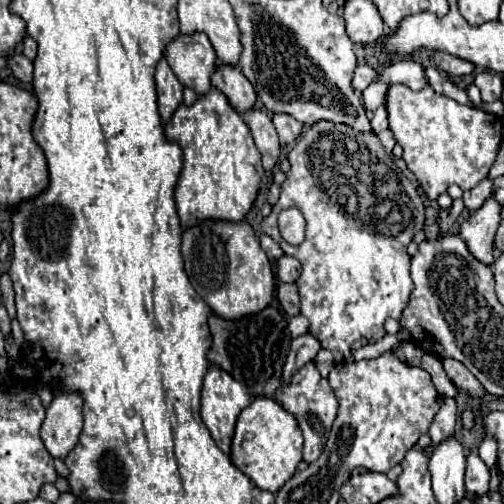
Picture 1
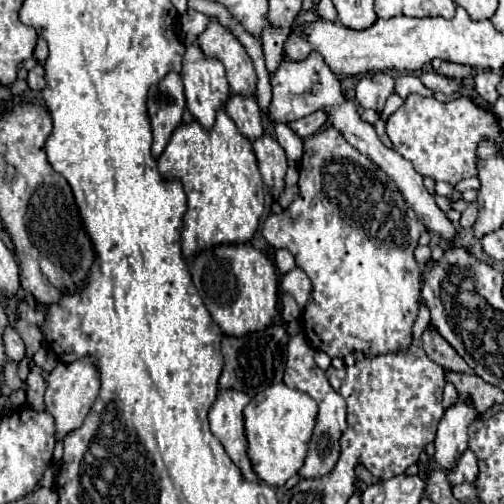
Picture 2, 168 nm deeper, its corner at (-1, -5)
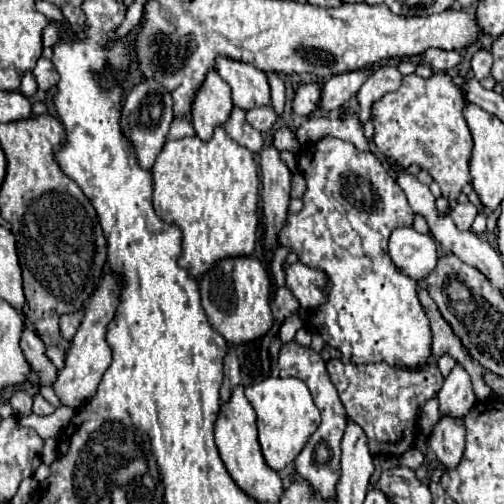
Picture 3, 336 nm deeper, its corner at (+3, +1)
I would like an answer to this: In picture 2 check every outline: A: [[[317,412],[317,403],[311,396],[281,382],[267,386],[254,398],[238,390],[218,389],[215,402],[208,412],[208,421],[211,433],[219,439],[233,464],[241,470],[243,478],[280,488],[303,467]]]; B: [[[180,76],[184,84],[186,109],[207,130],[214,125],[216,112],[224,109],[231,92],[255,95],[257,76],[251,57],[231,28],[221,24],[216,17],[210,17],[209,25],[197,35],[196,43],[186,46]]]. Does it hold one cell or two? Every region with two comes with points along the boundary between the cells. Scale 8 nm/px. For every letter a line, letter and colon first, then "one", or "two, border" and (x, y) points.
A: two, border (252, 398), (242, 412), (243, 433), (245, 453), (258, 480)
B: two, border (195, 43), (207, 55), (216, 57), (222, 63), (231, 91)

